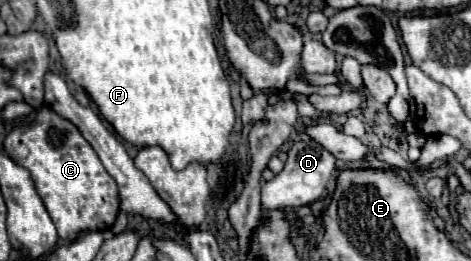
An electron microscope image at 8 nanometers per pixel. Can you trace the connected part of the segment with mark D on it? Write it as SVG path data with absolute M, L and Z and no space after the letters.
M300 139L288 151L288 161L284 169L272 179L266 181L262 187L262 209L286 209L286 207L300 207L318 201L336 169L336 159L314 139Z

